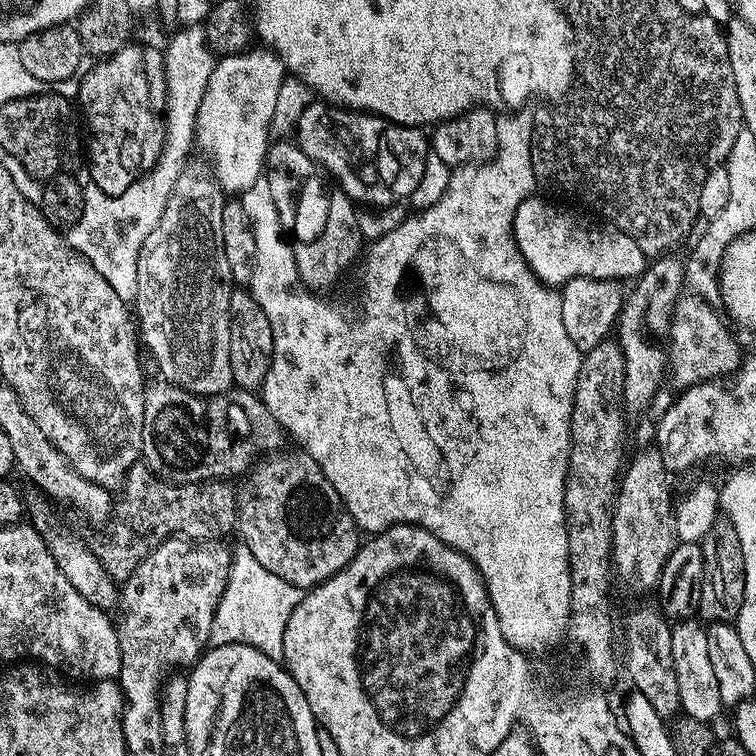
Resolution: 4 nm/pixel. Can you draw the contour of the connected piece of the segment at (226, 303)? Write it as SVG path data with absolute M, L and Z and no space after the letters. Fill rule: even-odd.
M194 164L185 167L184 172L174 183L173 193L170 194L169 202L166 203L158 226L147 235L146 242L142 243L141 252L137 256L138 294L134 303L134 316L138 321L139 339L147 351L148 348L152 351L152 356L156 359L157 366L160 367L161 374L159 375L165 381L177 384L177 386L185 388L187 392L192 392L195 396L207 398L217 396L220 392L227 392L229 388L233 387L230 368L230 296L234 289L234 281L230 274L230 262L226 262L226 246L222 242L222 206L226 199L226 193L216 183L215 175L209 169L207 172L202 165Z

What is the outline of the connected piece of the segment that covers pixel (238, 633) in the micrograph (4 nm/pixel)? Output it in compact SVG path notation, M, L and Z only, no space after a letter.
M247 546L233 551L230 556L228 585L216 607L211 628L207 629L206 640L209 645L245 644L262 650L270 658L283 661L284 635L286 622L290 622L290 614L294 614L294 606L298 606L302 592L290 582L278 578L278 574L270 574L254 554L250 554Z

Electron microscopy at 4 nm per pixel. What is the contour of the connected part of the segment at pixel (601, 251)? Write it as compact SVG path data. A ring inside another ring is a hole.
M539 194L526 197L518 206L512 223L512 236L520 257L528 264L528 269L545 286L563 286L574 278L594 278L595 280L635 281L650 260L642 254L638 242L630 234L617 228L599 228L595 219L587 220L576 212L567 212Z

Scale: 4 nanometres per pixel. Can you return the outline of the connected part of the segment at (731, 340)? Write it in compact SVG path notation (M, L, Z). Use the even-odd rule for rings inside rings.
M695 294L681 295L676 301L676 312L672 315L672 326L666 336L670 341L670 380L677 384L677 389L683 390L706 380L727 377L727 372L735 373L742 363L735 338L720 321L721 313L716 313L714 309L711 303Z

